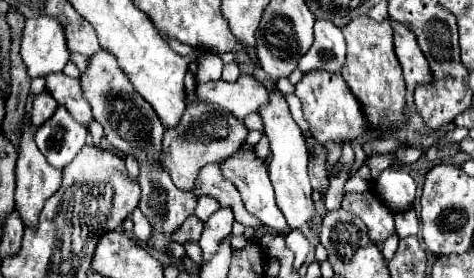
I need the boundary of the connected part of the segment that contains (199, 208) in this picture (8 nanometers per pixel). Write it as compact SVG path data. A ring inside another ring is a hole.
M198 197L198 205L194 209L194 215L204 223L216 209L218 209L218 201L214 197Z

